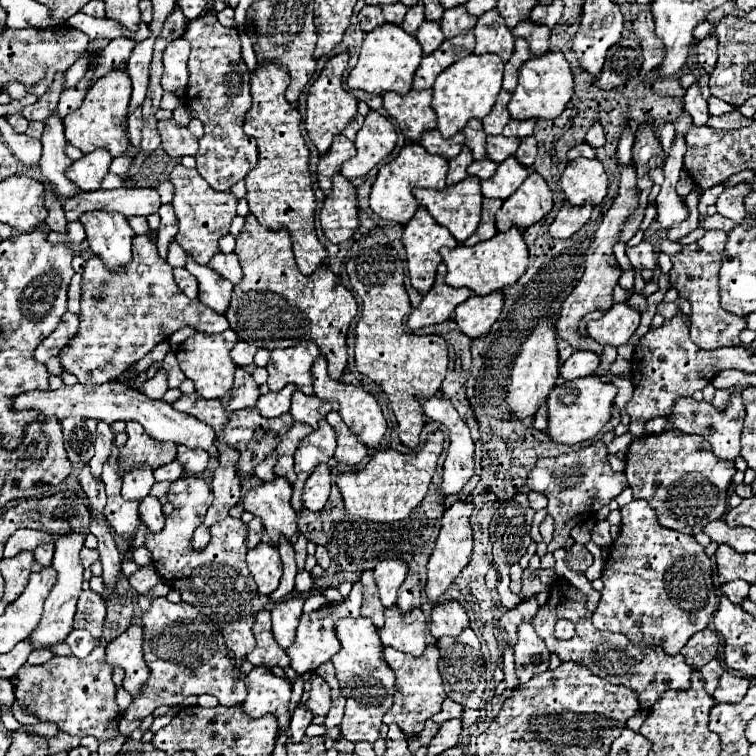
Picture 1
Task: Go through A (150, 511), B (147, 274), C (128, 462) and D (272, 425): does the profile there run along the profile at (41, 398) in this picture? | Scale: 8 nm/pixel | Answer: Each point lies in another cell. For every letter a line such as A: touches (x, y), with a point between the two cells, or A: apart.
A: apart
B: touches (99, 383)
C: touches (150, 435)
D: touches (197, 419)

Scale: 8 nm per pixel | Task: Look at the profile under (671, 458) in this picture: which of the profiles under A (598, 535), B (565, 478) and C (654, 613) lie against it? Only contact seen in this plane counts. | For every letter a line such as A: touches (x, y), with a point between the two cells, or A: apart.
A: apart
B: touches (626, 478)
C: touches (658, 520)

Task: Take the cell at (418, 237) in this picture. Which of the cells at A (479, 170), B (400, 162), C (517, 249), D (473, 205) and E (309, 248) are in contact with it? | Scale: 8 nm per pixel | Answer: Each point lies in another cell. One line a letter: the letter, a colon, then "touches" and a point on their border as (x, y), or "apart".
A: apart
B: touches (412, 216)
C: touches (448, 247)
D: touches (439, 223)
E: apart

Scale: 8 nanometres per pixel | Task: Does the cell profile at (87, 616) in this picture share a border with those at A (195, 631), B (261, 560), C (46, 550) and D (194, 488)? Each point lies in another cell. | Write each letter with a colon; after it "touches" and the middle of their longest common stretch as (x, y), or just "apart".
A: apart
B: apart
C: apart
D: apart

